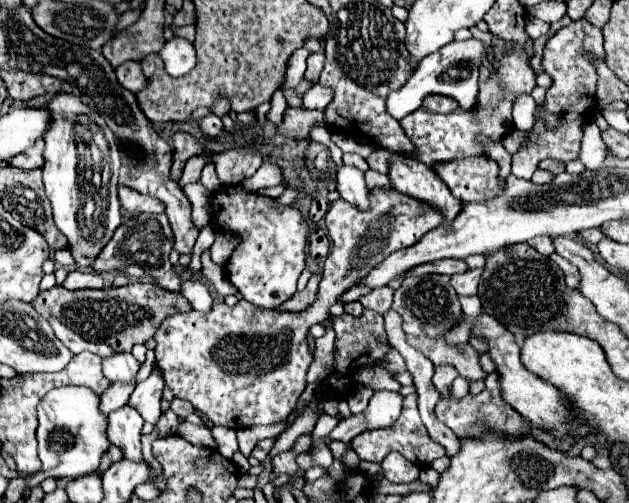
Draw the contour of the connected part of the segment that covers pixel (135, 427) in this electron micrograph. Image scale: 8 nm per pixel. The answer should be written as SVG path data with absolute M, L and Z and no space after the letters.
M124 405L116 411L112 411L108 417L108 439L110 439L110 443L114 443L122 449L126 459L140 461L140 457L142 457L142 451L140 451L142 449L140 447L142 425L144 425L144 419L130 405Z

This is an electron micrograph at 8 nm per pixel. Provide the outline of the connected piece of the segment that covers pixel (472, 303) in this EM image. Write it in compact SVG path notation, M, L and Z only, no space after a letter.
M477 295L474 296L458 296L462 307L462 311L473 319L478 319L482 313L482 303Z

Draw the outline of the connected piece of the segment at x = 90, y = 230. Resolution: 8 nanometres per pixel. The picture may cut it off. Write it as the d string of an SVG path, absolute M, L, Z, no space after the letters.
M56 95L50 103L48 103L48 109L52 109L52 123L48 127L48 133L44 135L44 141L46 141L46 147L44 147L44 167L42 167L42 181L44 181L44 187L46 187L46 195L52 203L52 215L54 215L54 223L56 227L68 237L68 247L72 251L72 257L76 261L76 267L80 269L90 269L92 263L96 261L96 257L102 253L104 245L112 239L116 227L120 225L122 221L122 209L120 209L120 203L116 199L116 187L118 187L118 169L120 169L120 155L118 151L114 151L114 143L112 143L112 151L102 159L100 163L100 191L104 191L104 195L100 197L100 203L94 201L84 201L82 199L82 189L80 189L80 153L78 153L78 137L76 137L76 125L106 125L104 119L100 115L96 115L96 111L92 111L90 107L84 107L84 103L80 103L80 99L76 99L74 95Z

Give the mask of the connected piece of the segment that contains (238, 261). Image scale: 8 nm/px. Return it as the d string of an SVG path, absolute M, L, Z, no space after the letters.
M224 185L210 197L210 217L220 231L238 237L238 245L224 265L228 281L256 307L276 309L296 293L296 281L306 269L310 227L292 205L280 205L274 197L258 195L240 185Z

